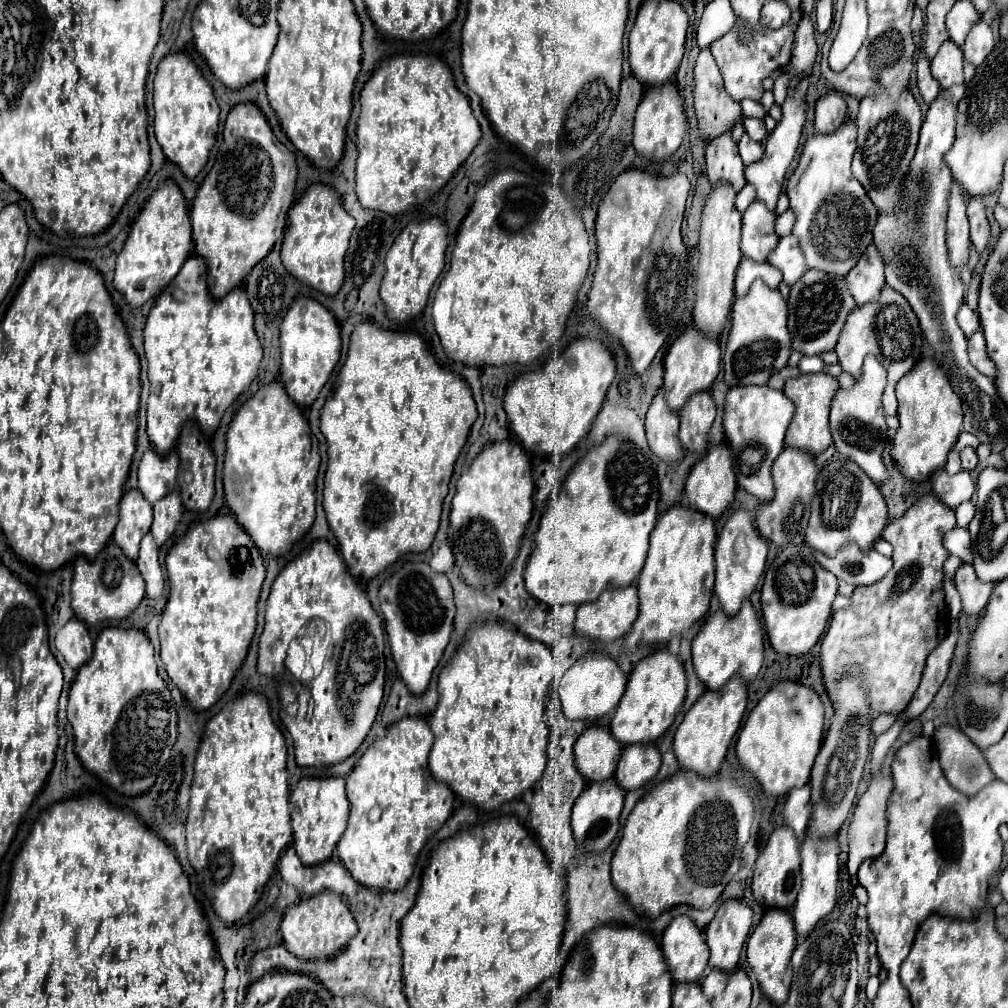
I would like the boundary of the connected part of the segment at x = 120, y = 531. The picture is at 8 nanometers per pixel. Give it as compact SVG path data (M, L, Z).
M128 489L120 501L120 519L114 531L114 543L118 543L132 561L136 561L140 541L152 525L152 503L140 493L140 489Z

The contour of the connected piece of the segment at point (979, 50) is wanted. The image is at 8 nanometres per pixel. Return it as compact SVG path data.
M980 19L974 29L970 31L964 47L962 47L962 53L964 53L964 61L974 65L974 67L980 67L984 63L984 59L988 57L988 53L992 51L994 47L994 37L992 37L992 29Z

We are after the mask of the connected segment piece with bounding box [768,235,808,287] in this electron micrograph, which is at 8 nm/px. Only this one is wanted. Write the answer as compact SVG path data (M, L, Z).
M794 235L780 237L776 251L772 251L772 257L768 257L768 263L774 265L782 273L784 283L788 283L790 287L808 269L804 263L804 255L800 251L798 239Z

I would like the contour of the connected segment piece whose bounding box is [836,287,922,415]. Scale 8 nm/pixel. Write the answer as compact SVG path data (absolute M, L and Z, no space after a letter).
M884 287L884 291L880 293L880 299L876 303L856 307L848 315L846 325L844 325L840 339L838 339L838 345L836 345L836 353L840 359L842 371L850 373L854 381L860 377L862 359L866 355L874 355L874 357L878 357L880 363L884 363L884 367L888 371L888 385L886 385L884 395L882 395L882 405L884 405L886 415L896 415L898 403L896 403L896 395L894 395L894 385L918 361L920 345L922 345L922 339L920 339L918 319L912 313L912 309L908 307L908 301L904 301L904 297L900 297L900 293L896 293L894 289Z

